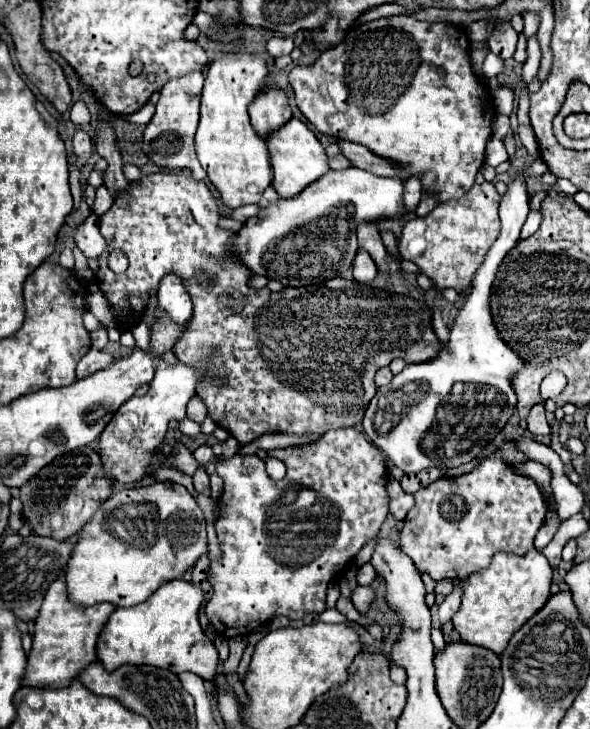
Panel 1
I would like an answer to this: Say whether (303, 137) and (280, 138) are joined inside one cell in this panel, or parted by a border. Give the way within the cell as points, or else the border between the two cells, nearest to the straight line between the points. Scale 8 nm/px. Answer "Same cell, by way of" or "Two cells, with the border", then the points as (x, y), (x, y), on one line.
Same cell, by way of (294, 129)

